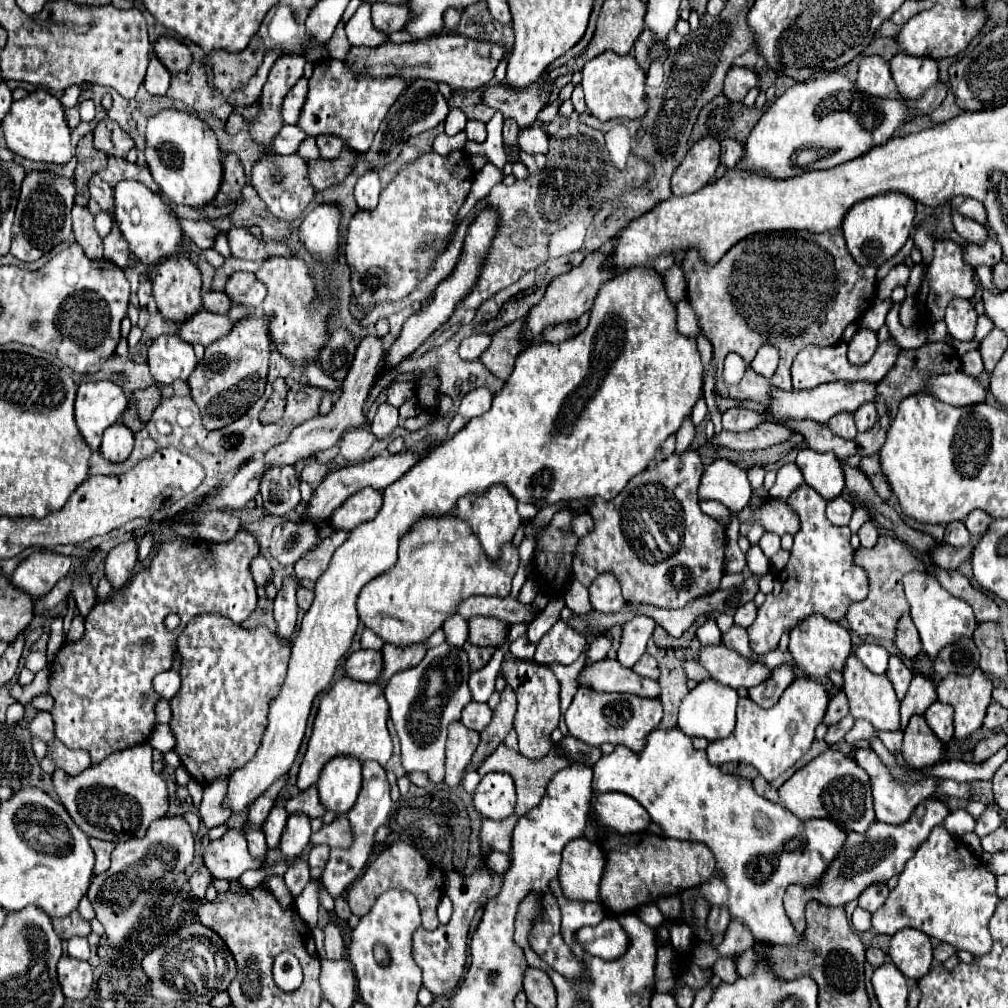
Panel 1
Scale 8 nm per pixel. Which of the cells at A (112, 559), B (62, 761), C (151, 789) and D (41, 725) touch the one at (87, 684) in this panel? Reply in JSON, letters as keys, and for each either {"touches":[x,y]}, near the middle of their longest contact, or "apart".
{"A":{"touches":[126,583]},"B":{"touches":[75,749]},"C":{"touches":[119,750]},"D":{"touches":[53,724]}}

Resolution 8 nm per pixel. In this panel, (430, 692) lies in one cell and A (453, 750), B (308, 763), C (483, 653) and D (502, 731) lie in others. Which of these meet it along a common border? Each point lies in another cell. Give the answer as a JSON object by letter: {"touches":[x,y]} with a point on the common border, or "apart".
{"A":{"touches":[444,749]},"B":{"touches":[386,699]},"C":{"touches":[468,658]},"D":"apart"}

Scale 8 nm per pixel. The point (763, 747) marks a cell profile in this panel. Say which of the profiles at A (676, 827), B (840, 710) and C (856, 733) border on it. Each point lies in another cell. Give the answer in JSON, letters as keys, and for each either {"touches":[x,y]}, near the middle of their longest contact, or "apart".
{"A":{"touches":[709,760]},"B":{"touches":[826,709]},"C":"apart"}

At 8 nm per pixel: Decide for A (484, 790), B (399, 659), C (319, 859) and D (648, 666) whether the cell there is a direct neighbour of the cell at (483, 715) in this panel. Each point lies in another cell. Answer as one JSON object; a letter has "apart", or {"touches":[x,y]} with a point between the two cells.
{"A":"apart","B":"apart","C":"apart","D":"apart"}

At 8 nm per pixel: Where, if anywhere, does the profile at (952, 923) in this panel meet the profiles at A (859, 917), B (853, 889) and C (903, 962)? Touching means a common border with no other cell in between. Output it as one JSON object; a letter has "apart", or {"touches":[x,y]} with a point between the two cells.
{"A":{"touches":[871,922]},"B":{"touches":[919,846]},"C":{"touches":[912,928]}}

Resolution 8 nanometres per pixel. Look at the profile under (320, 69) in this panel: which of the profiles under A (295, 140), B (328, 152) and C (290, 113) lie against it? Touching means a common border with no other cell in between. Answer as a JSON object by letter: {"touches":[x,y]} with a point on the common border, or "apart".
{"A":{"touches":[302,129]},"B":{"touches":[334,136]},"C":{"touches":[304,103]}}

